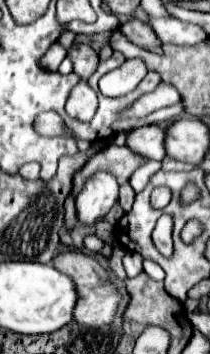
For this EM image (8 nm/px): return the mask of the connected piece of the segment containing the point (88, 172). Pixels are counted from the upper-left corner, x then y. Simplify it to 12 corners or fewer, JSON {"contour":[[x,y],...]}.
{"contour":[[109,144],[73,178],[73,194],[99,170],[113,172],[119,184],[147,160],[127,146]]}

